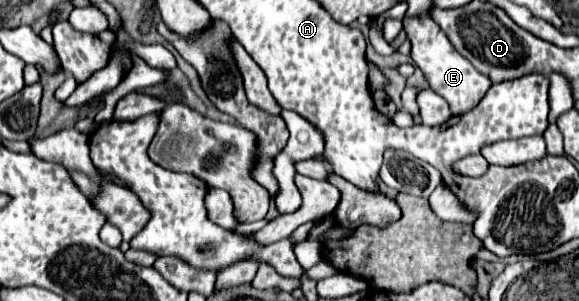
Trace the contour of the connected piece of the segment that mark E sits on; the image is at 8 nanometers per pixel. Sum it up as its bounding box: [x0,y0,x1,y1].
[403,16,492,116]

